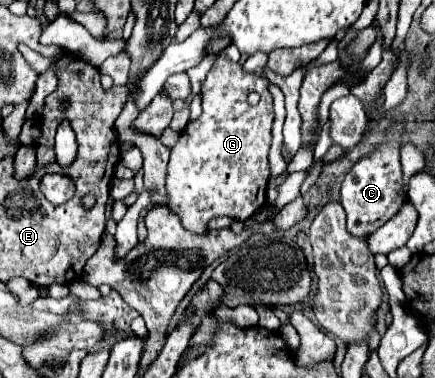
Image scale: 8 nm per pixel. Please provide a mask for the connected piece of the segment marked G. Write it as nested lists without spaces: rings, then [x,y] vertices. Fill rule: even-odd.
[[[221,54],[211,66],[205,82],[201,84],[203,114],[187,126],[179,144],[171,150],[169,170],[167,170],[167,192],[169,208],[181,218],[189,232],[207,232],[207,222],[215,216],[229,216],[233,220],[247,220],[257,210],[265,206],[267,182],[269,182],[269,146],[271,146],[271,126],[275,120],[273,98],[269,94],[269,82],[253,72],[237,68],[225,54]],[[257,92],[261,96],[257,106],[247,104],[247,94]]]

